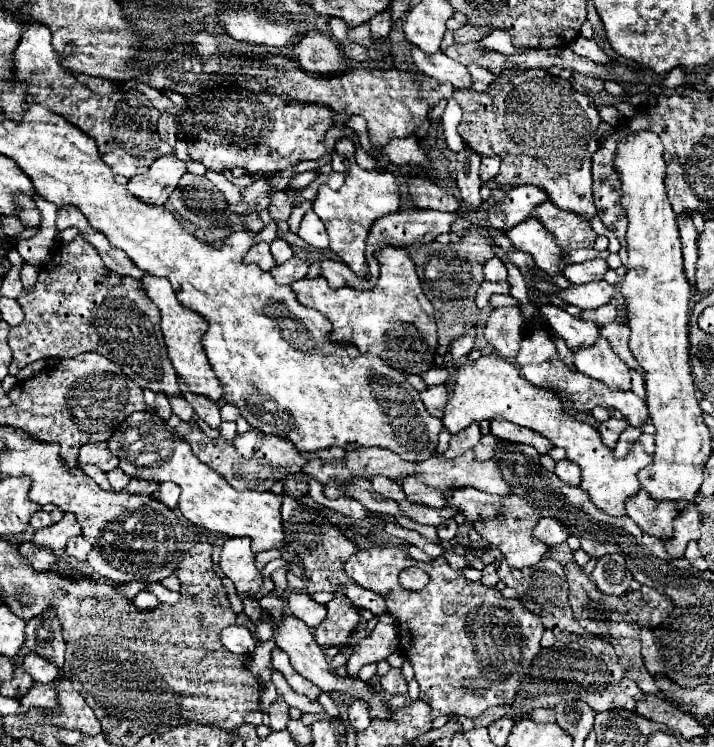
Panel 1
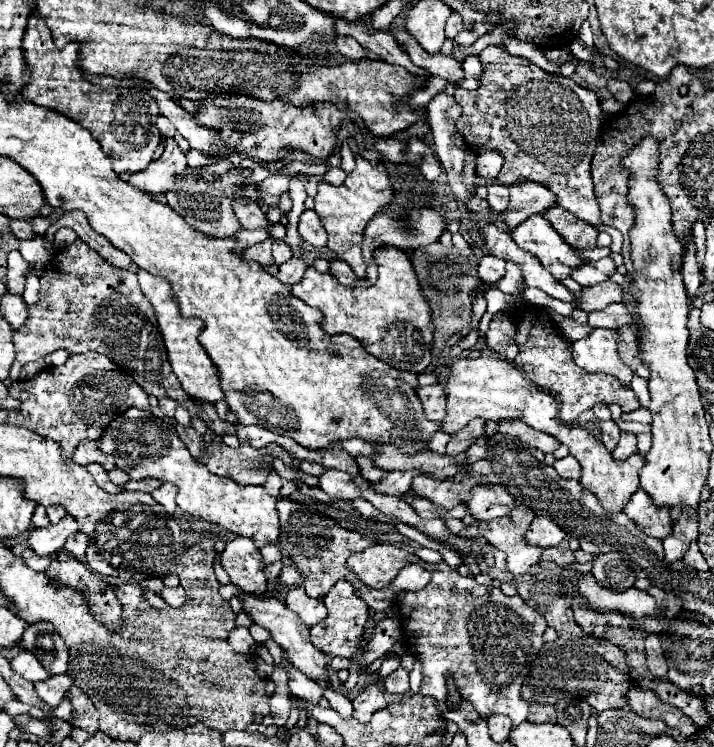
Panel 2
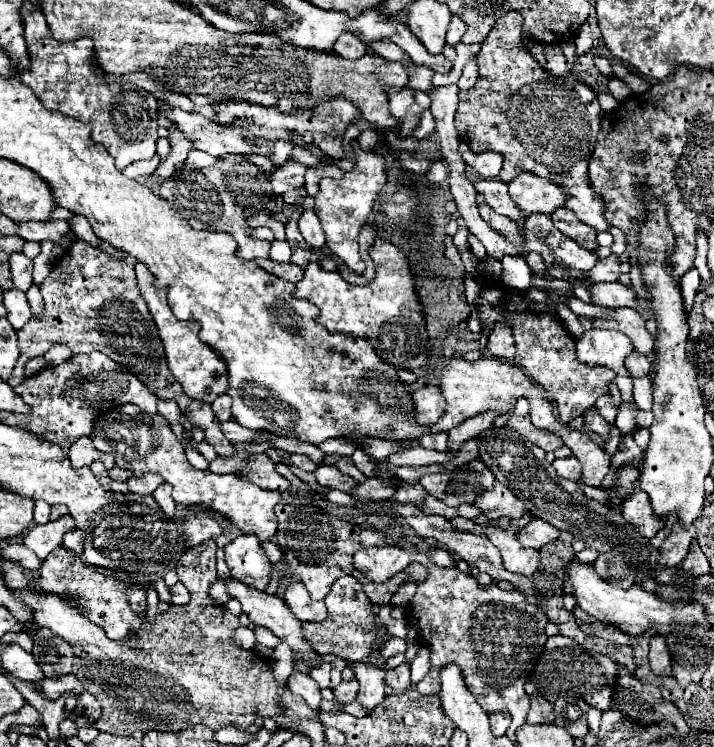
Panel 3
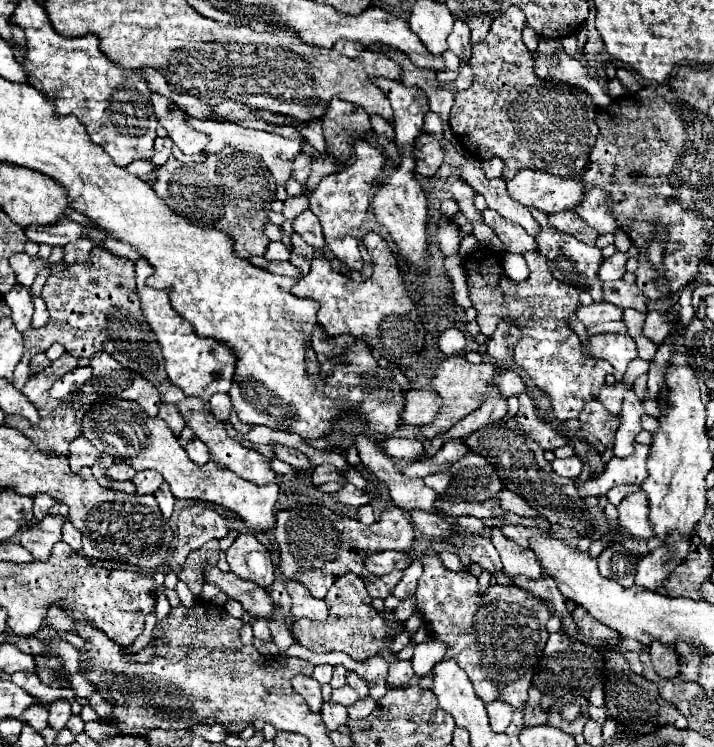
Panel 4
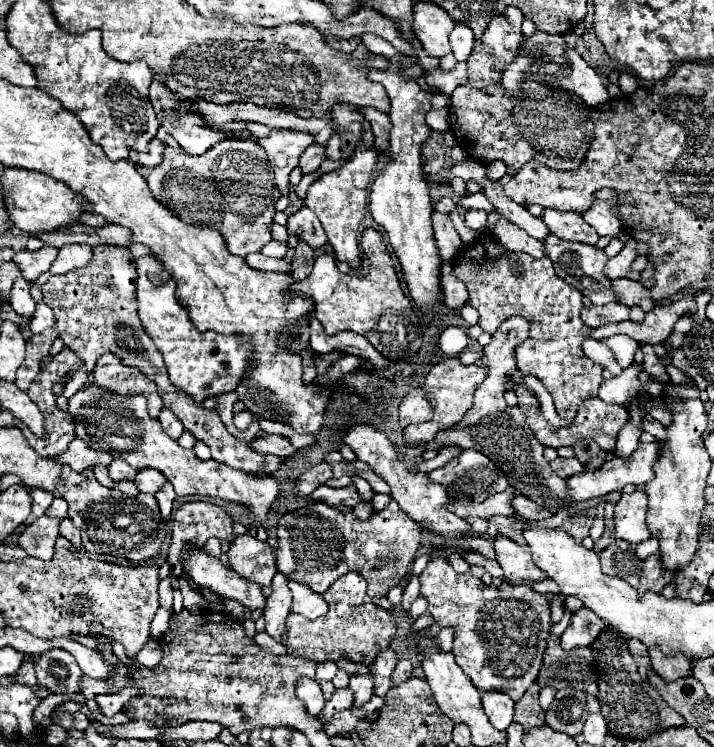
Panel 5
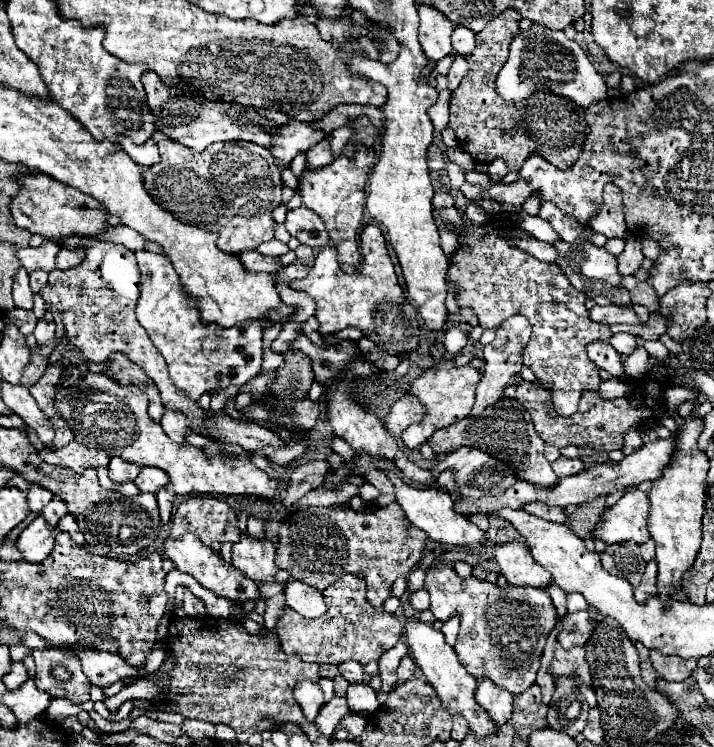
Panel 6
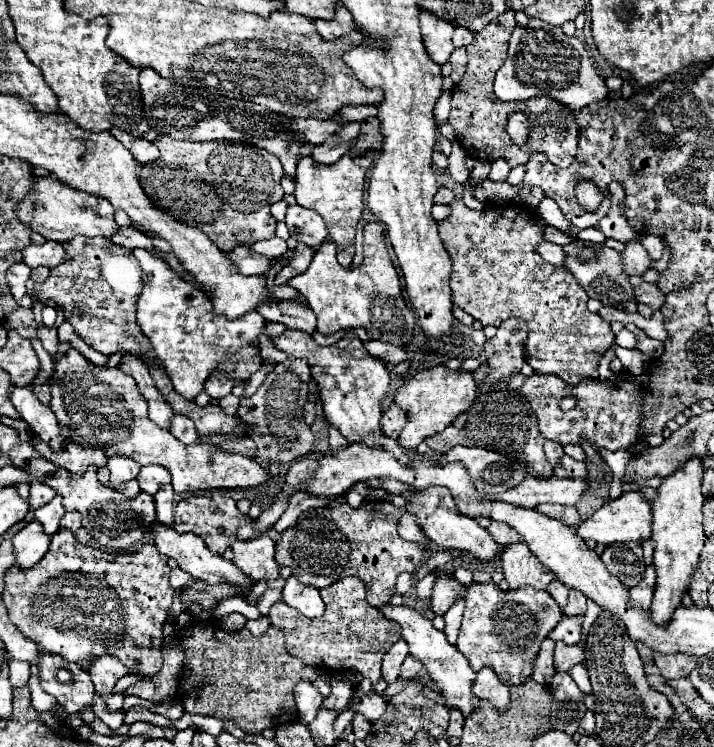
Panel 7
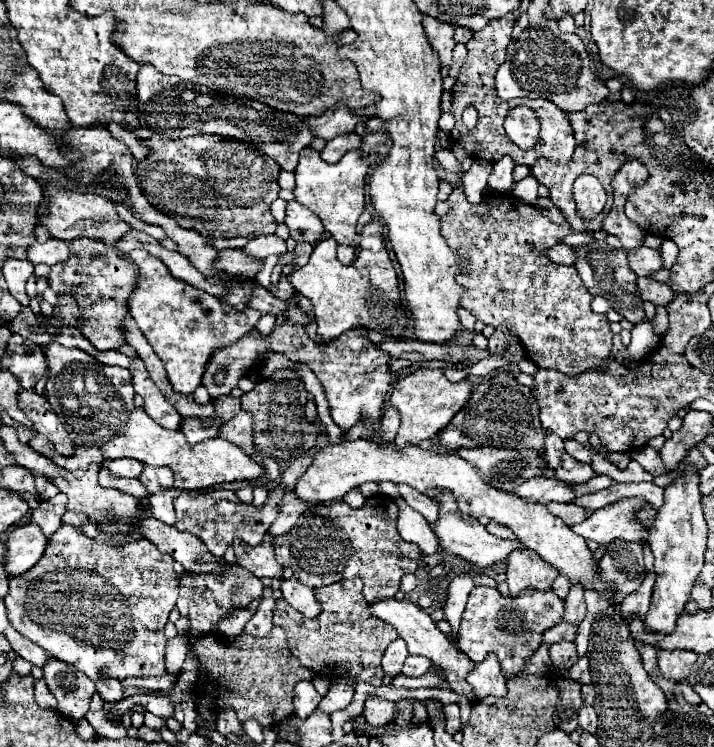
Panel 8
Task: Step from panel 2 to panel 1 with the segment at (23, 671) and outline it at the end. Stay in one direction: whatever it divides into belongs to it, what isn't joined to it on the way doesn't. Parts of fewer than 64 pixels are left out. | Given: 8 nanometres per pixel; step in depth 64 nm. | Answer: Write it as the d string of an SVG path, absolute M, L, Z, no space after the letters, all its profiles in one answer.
M32 652L32 654L28 654L28 656L24 658L22 668L32 676L32 680L42 682L42 684L52 682L52 680L58 678L58 674L60 674L60 670L52 664L52 660L42 658L42 656L38 656L36 652Z

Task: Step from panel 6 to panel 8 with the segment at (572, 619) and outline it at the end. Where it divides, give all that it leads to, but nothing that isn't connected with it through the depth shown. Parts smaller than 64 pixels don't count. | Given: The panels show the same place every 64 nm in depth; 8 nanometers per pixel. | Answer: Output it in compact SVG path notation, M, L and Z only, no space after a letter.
M560 622L554 628L544 632L544 642L556 644L556 642L574 642L576 640L576 630L578 626L572 626L568 622Z

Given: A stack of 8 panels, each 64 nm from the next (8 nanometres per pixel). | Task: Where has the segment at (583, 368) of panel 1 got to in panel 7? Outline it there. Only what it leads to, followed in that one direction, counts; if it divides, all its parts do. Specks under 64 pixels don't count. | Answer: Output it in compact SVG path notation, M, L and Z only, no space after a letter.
M626 328L616 334L614 342L616 342L618 346L622 346L622 348L630 348L630 350L636 348L636 338L634 338L634 334L632 334L630 330L626 330Z

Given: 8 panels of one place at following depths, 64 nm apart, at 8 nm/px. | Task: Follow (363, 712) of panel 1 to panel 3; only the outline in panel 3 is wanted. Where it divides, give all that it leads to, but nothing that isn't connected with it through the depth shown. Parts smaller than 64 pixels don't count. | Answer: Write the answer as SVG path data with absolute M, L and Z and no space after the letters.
M350 662L348 664L358 682L360 682L360 690L358 690L358 696L356 700L362 704L362 708L366 710L374 710L378 704L384 702L384 690L386 690L386 684L384 684L384 668L378 668L374 664L364 664L364 662Z

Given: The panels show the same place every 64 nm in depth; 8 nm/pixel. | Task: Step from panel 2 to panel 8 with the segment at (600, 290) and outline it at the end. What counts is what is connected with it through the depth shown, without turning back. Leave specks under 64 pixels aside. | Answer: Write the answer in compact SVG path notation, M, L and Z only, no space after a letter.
M638 278L638 290L640 298L646 302L652 302L654 306L666 306L668 300L674 298L674 292L664 282L654 282L650 278Z

